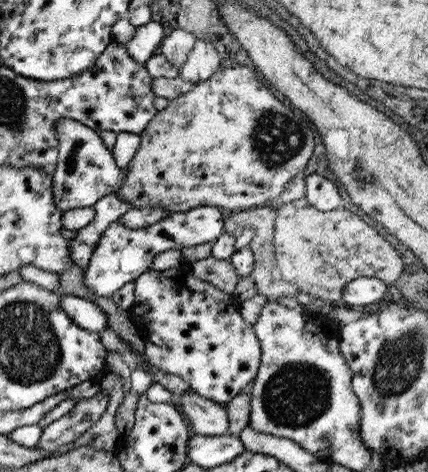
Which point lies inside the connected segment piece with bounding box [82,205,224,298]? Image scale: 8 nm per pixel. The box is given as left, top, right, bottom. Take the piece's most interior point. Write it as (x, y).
(121, 254)

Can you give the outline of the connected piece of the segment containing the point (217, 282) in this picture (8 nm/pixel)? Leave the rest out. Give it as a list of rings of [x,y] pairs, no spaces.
[[[211,255],[190,263],[190,270],[198,279],[226,293],[231,293],[237,282],[238,274],[231,263],[228,260],[213,258]]]

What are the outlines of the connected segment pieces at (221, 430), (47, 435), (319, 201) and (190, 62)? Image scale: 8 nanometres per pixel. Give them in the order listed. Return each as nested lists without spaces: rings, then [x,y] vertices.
[[[189,388],[181,397],[177,397],[177,400],[172,400],[172,402],[187,420],[192,434],[217,436],[226,433],[228,424],[226,409],[223,405],[199,397]]]
[[[102,390],[89,399],[79,399],[66,414],[42,429],[34,447],[48,452],[73,442],[97,422],[107,401],[108,396]]]
[[[315,173],[304,177],[304,181],[304,197],[315,210],[329,212],[343,206],[344,202],[339,196],[338,188],[332,181]]]
[[[198,38],[194,39],[191,52],[177,70],[181,80],[195,85],[217,72],[222,63],[214,46]]]

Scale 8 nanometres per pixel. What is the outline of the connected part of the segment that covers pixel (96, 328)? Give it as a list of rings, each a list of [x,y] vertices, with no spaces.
[[[63,294],[60,295],[60,307],[79,328],[87,332],[97,333],[107,324],[106,314],[88,300]]]

